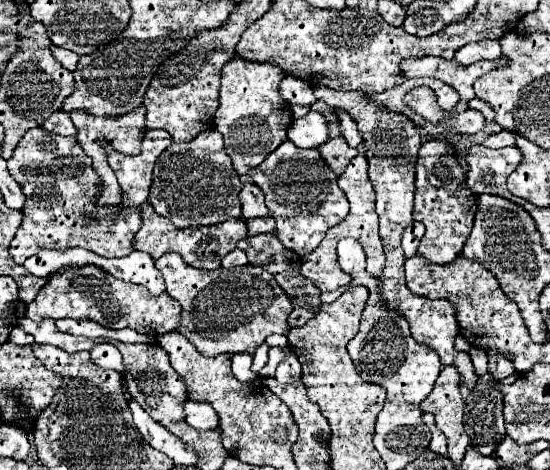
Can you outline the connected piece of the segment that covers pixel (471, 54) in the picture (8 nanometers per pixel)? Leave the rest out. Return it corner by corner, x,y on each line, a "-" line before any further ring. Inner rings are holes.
488,39
488,41
476,41
476,43
468,43
464,45
458,53
456,53
456,61
460,65
472,65
476,61
492,61
492,59
498,59
502,57
502,51
500,51
500,41
494,41
494,39

